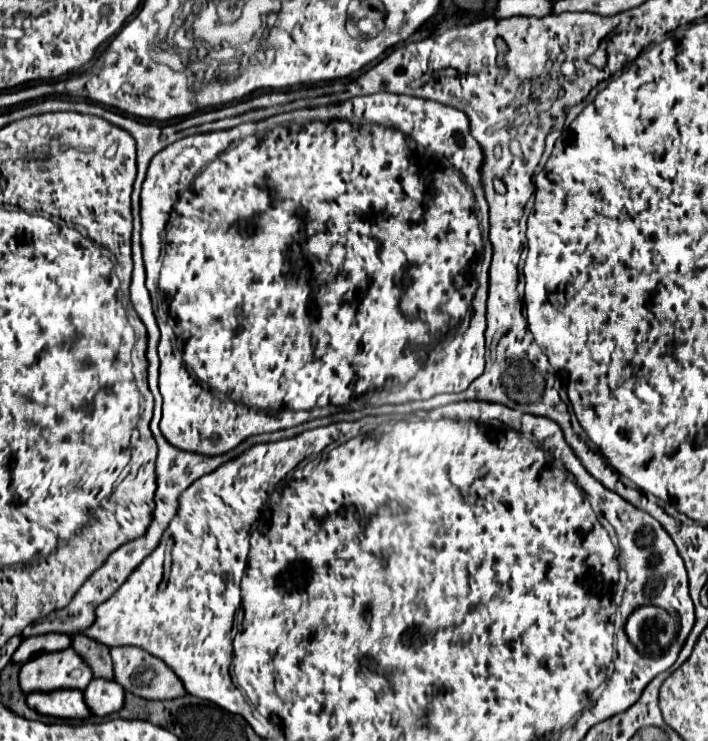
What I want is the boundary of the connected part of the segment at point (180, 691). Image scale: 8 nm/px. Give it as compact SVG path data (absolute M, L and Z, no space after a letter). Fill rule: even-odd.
M114 646L114 648L110 648L110 656L114 662L116 682L124 690L128 690L136 696L148 698L148 700L174 700L174 698L184 698L184 694L188 696L186 688L182 686L182 680L160 658L156 658L144 650L138 650L136 646Z

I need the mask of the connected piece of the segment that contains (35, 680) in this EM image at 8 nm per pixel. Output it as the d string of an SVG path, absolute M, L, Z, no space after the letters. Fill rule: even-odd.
M66 648L66 650L58 650L58 652L44 652L32 660L28 660L26 664L22 664L20 668L20 688L28 694L32 690L58 690L58 688L76 688L76 690L84 690L88 686L88 682L92 680L92 670L88 668L88 664L80 658L78 652L74 652L74 648ZM74 668L82 670L80 678L72 678L70 672Z

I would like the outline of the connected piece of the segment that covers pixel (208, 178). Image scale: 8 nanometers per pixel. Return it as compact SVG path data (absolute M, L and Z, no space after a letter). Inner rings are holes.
M380 92L372 96L358 96L338 106L280 114L272 118L272 126L270 123L268 120L262 120L258 124L242 124L238 128L224 130L224 132L210 132L210 134L196 134L196 136L182 138L166 146L152 158L150 168L146 172L146 180L142 184L142 196L140 196L142 198L142 208L140 208L142 240L162 240L162 236L166 234L164 238L166 256L160 270L160 292L162 292L164 304L168 306L168 314L176 322L174 326L176 342L184 360L180 364L180 358L176 358L176 350L172 350L172 336L162 336L162 342L158 346L158 354L162 362L160 392L164 398L160 430L164 438L174 446L182 450L192 450L198 454L222 454L232 450L252 434L288 428L290 412L294 410L324 408L328 404L338 408L360 410L366 404L400 404L408 400L426 400L442 392L462 392L484 370L484 352L486 352L484 350L484 330L486 330L484 310L486 310L486 294L489 286L488 273L492 245L488 238L489 206L484 200L482 186L480 186L482 150L478 142L470 136L468 118L460 110L452 106L444 106L440 102ZM456 170L464 174L468 188L472 188L476 196L476 216L480 218L480 226L472 212L472 204L474 204L472 192L464 186L464 178L460 178ZM458 298L464 298L464 302L472 306L472 318L470 318L468 330L464 334L456 334L456 338L446 346L444 338L448 336L452 320L456 320L450 314L450 310L452 306L458 306ZM200 382L208 384L210 388L222 394L228 394L228 398L236 398L236 402L220 400L212 392L204 390Z

